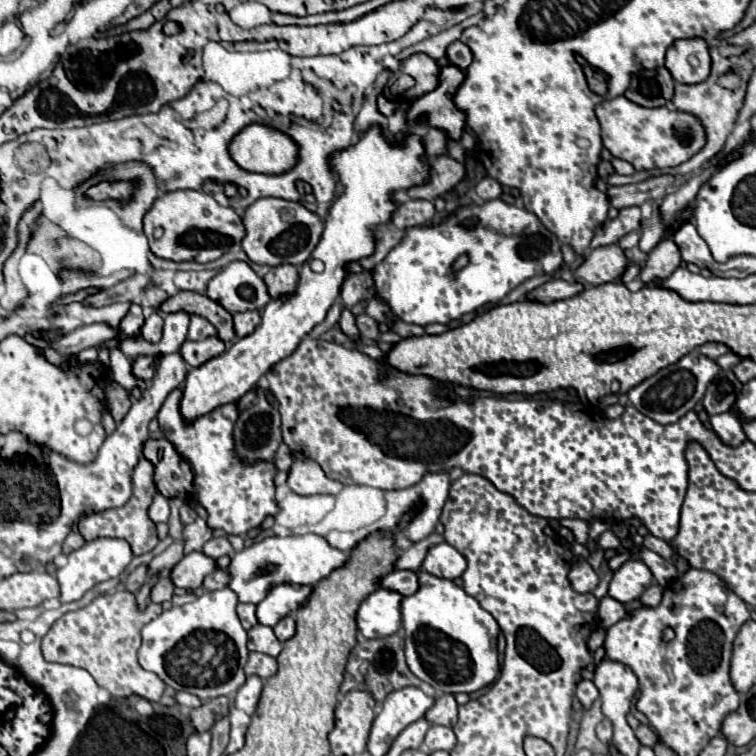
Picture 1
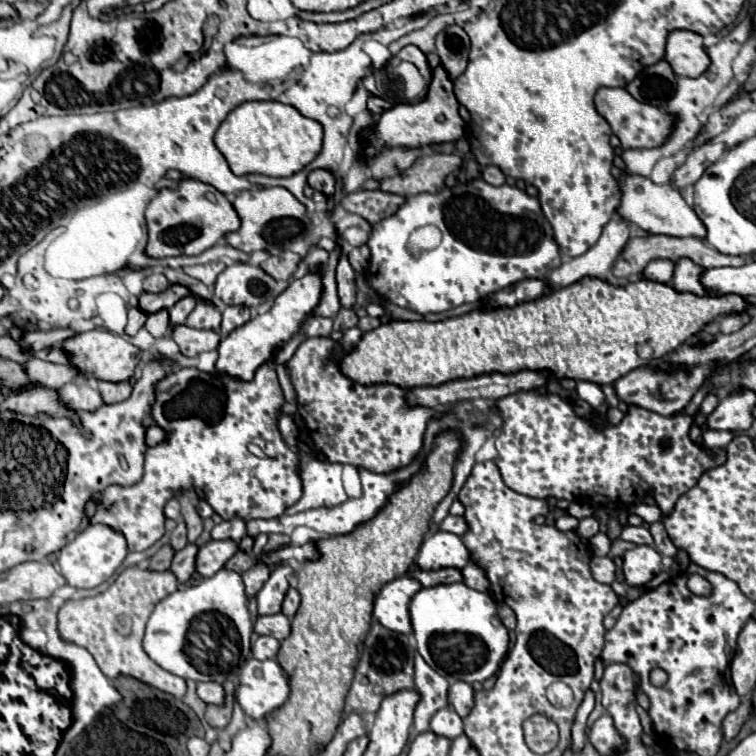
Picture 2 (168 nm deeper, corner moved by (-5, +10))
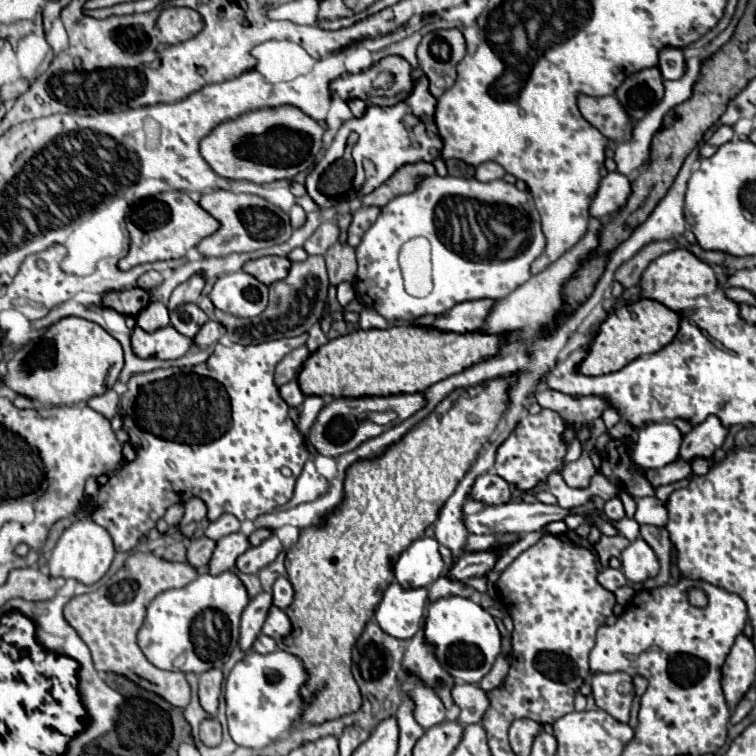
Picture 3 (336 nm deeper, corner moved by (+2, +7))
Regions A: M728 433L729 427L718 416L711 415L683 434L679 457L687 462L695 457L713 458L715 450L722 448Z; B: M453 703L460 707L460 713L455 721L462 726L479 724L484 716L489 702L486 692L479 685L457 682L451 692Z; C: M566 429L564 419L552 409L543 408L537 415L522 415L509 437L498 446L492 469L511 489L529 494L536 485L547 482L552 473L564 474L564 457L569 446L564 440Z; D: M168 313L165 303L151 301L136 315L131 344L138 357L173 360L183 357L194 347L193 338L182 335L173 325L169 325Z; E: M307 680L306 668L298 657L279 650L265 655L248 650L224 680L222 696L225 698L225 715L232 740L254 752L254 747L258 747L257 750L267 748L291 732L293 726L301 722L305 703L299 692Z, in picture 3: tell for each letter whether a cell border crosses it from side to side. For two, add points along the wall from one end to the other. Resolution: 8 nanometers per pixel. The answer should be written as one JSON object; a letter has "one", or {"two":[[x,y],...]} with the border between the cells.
{"A":"one","B":"one","C":"one","D":{"two":[[168,325],[156,328],[150,332],[136,326]]},"E":"one"}

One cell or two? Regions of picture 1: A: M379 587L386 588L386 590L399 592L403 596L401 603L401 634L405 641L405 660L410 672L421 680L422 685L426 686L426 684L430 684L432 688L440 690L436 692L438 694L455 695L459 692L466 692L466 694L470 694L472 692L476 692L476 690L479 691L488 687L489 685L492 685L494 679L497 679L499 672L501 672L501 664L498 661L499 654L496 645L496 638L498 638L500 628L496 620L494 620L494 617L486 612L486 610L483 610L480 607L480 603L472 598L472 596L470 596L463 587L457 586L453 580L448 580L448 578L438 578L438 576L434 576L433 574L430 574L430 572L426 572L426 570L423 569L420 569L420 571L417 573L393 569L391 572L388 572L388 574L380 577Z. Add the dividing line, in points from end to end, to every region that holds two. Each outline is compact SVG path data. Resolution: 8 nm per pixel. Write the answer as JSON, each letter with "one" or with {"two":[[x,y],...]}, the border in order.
{"A":{"two":[[417,573],[417,589],[403,597]]}}

